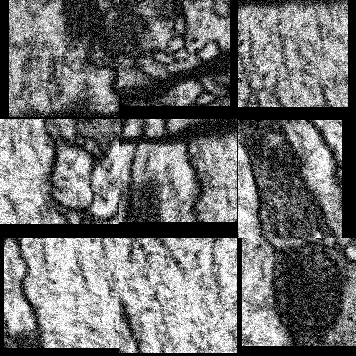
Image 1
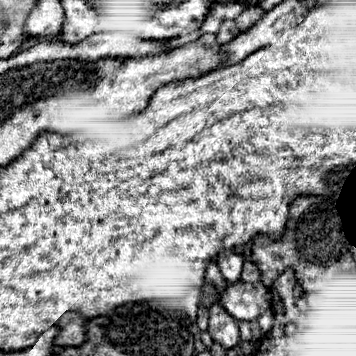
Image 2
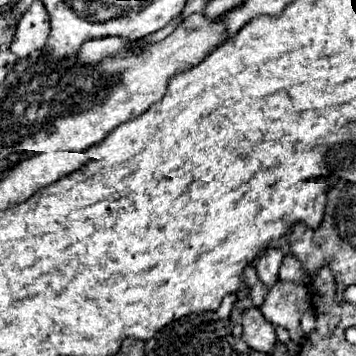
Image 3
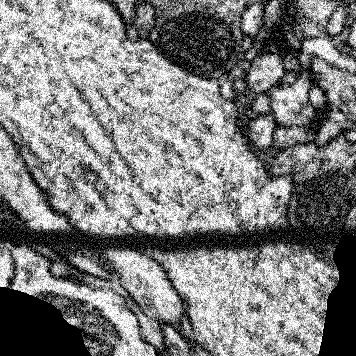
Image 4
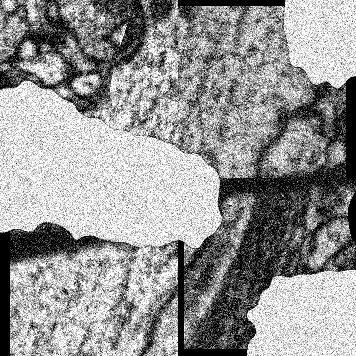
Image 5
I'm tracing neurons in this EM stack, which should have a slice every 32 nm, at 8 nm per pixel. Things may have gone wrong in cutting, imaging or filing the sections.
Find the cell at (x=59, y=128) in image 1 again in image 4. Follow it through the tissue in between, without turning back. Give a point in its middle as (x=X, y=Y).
(x=145, y=16)

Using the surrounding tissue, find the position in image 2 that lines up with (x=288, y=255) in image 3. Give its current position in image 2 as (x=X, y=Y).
(x=251, y=263)

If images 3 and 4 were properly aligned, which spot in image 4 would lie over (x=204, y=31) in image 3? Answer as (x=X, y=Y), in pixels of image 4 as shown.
(x=159, y=301)

